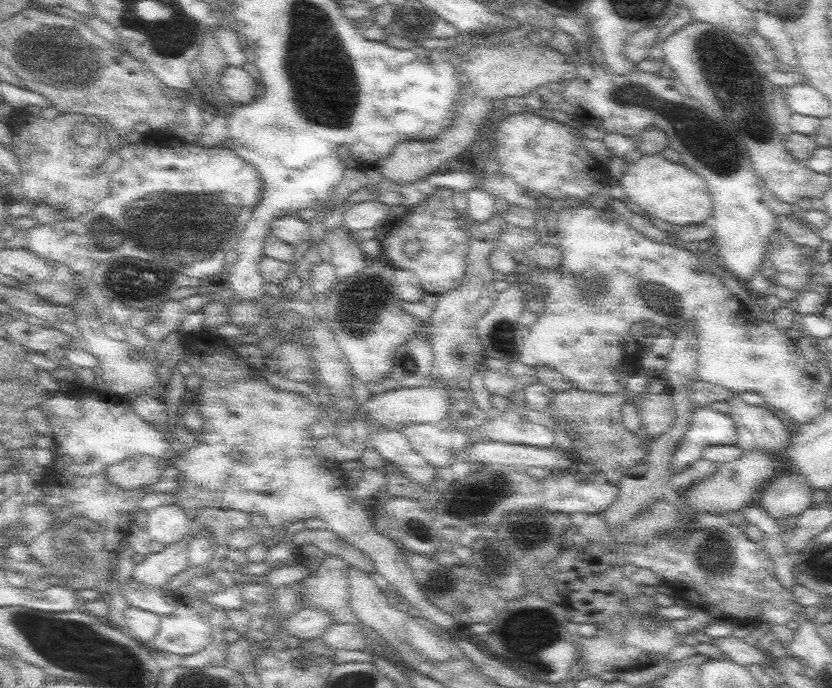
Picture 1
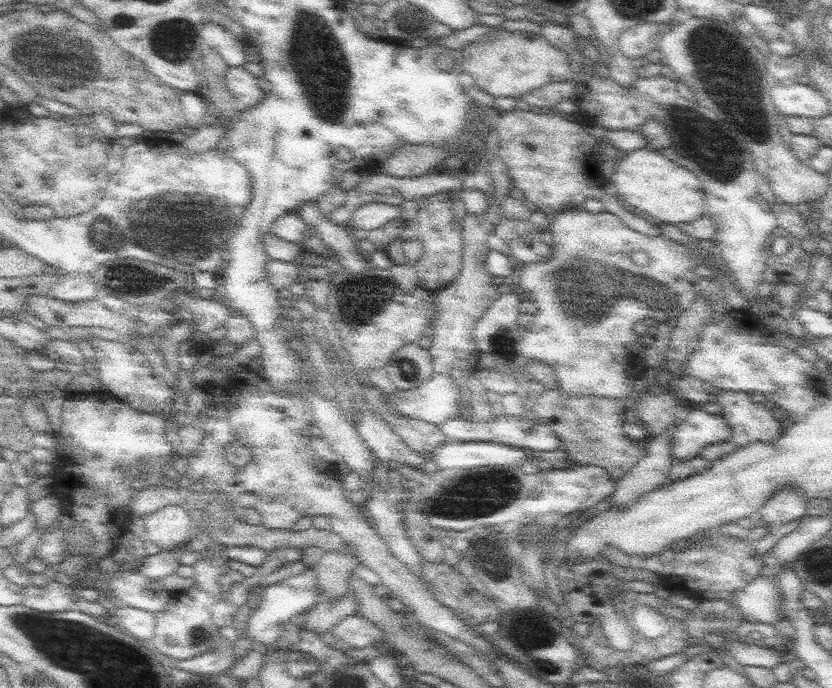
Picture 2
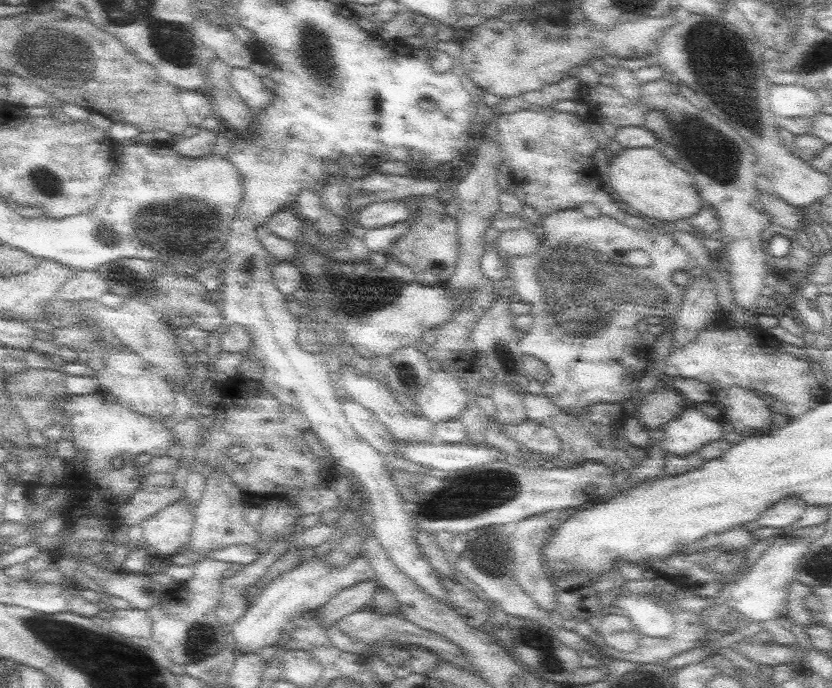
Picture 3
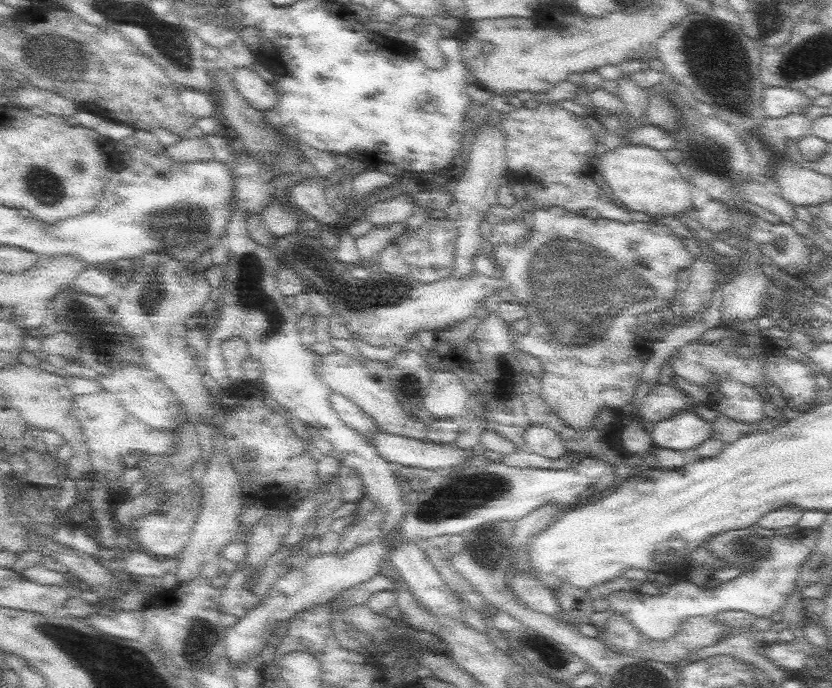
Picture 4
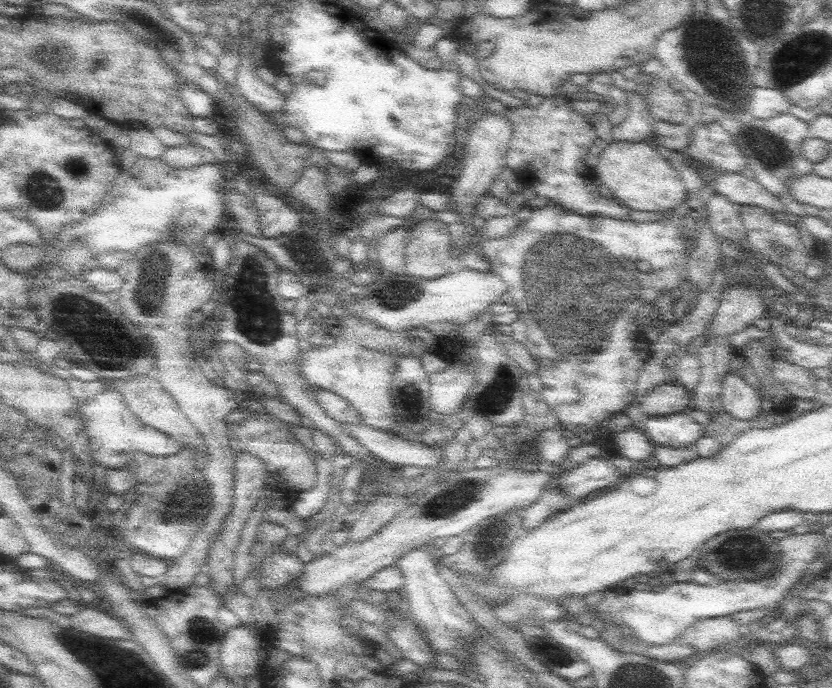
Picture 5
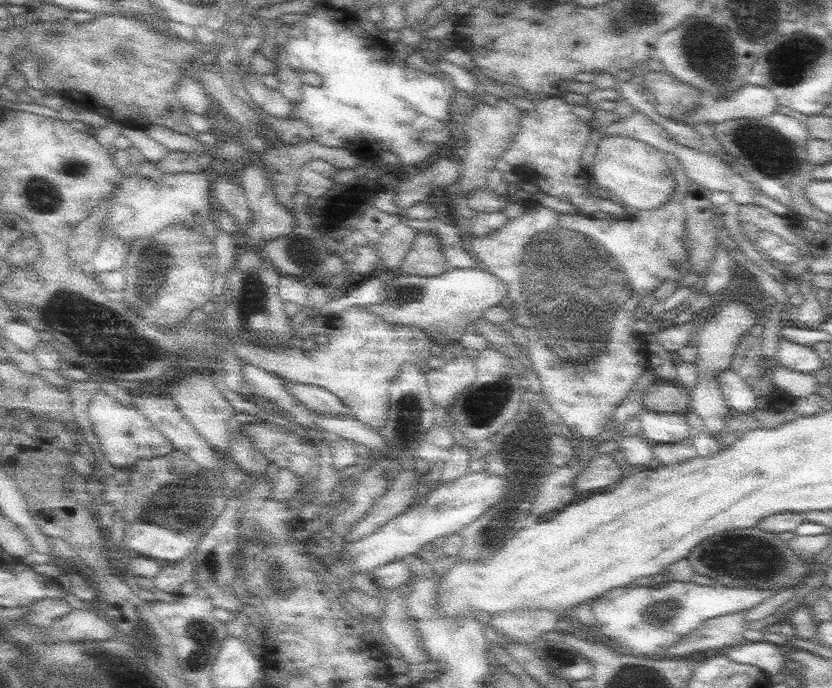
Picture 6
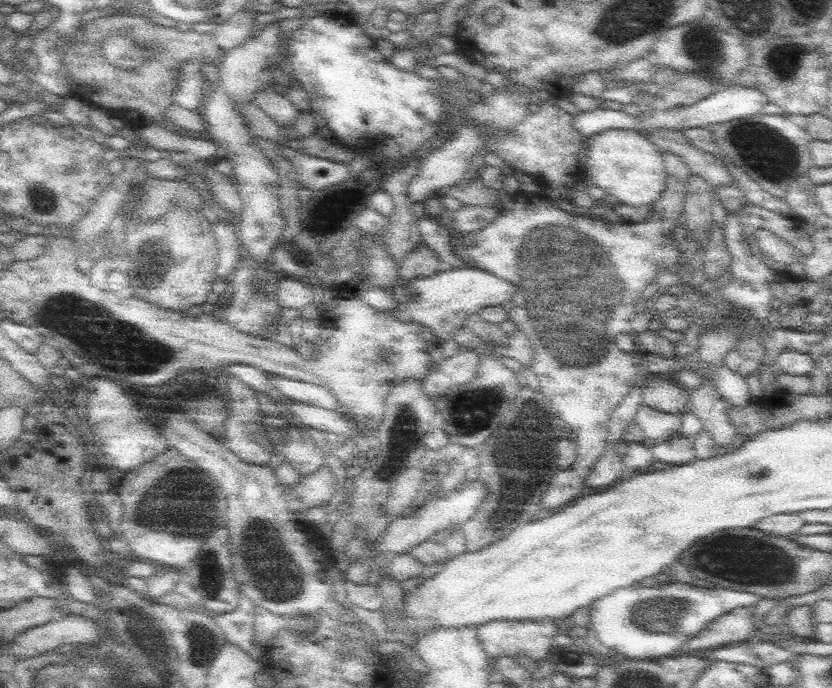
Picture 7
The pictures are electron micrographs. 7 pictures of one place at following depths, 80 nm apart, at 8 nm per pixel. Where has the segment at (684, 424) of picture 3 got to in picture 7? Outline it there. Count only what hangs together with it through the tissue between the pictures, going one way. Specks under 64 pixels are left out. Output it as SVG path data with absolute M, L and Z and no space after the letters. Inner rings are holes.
M644 403L636 413L635 423L644 432L647 443L650 445L682 435L681 414L662 412L656 408L650 408Z

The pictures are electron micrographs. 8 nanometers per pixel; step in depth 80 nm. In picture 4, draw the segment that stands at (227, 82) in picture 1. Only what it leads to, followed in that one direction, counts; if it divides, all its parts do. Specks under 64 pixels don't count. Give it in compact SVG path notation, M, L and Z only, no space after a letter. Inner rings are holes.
M242 67L232 74L238 92L256 109L267 111L278 104L275 85L269 83L251 67Z

